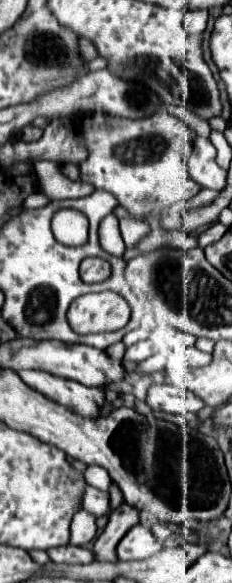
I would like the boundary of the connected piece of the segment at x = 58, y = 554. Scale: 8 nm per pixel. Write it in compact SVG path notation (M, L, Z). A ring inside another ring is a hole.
M71 544L61 546L61 548L51 548L47 554L53 562L67 562L67 564L89 564L89 562L95 560L93 550L77 548L77 546L71 546Z

